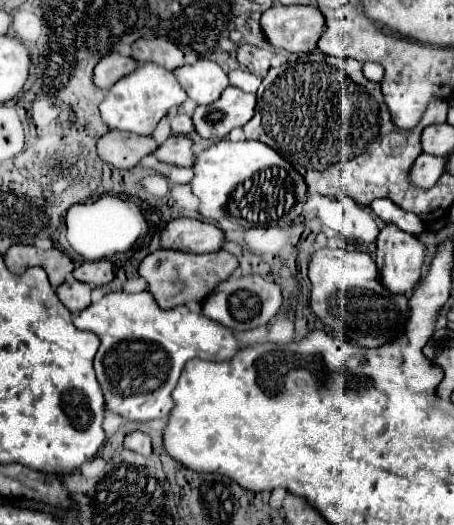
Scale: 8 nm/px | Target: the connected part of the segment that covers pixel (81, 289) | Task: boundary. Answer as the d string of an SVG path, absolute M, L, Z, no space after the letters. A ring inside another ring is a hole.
M69 274L69 278L57 288L57 296L65 304L65 308L75 314L75 312L79 312L91 304L91 286L77 282Z

